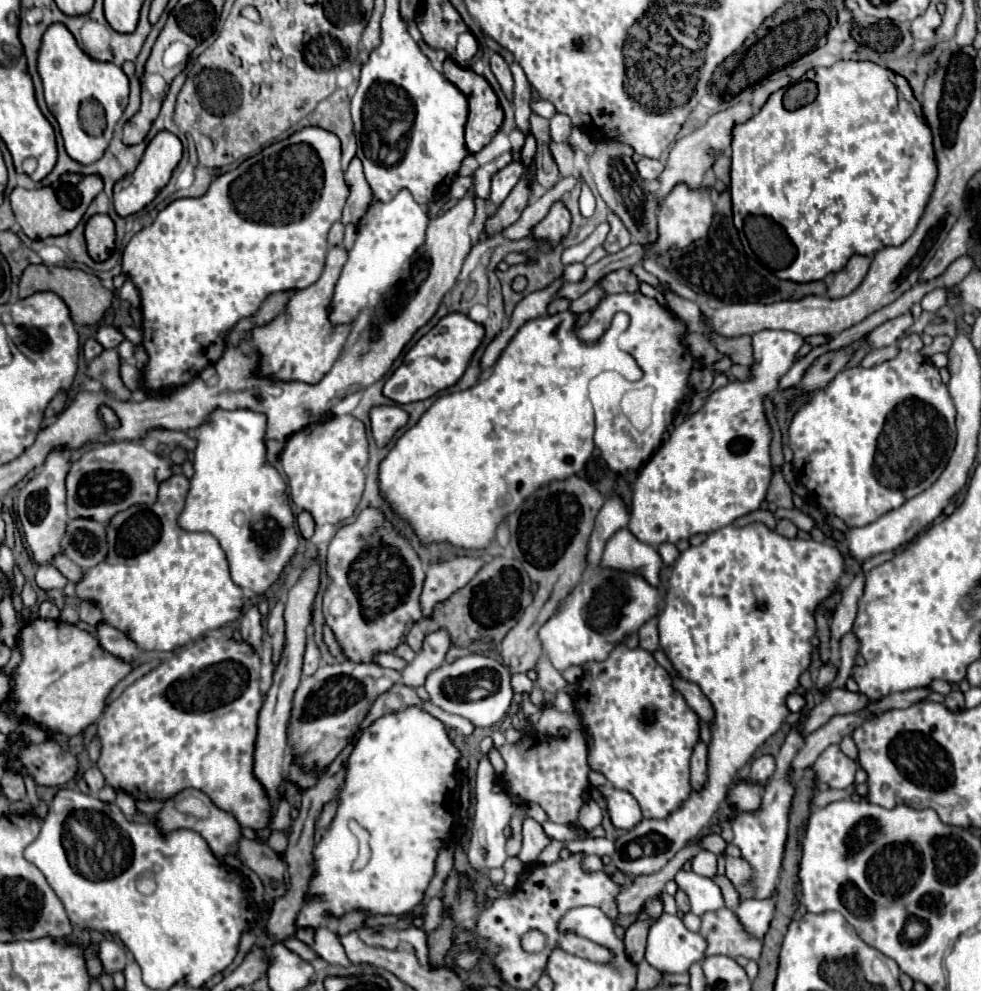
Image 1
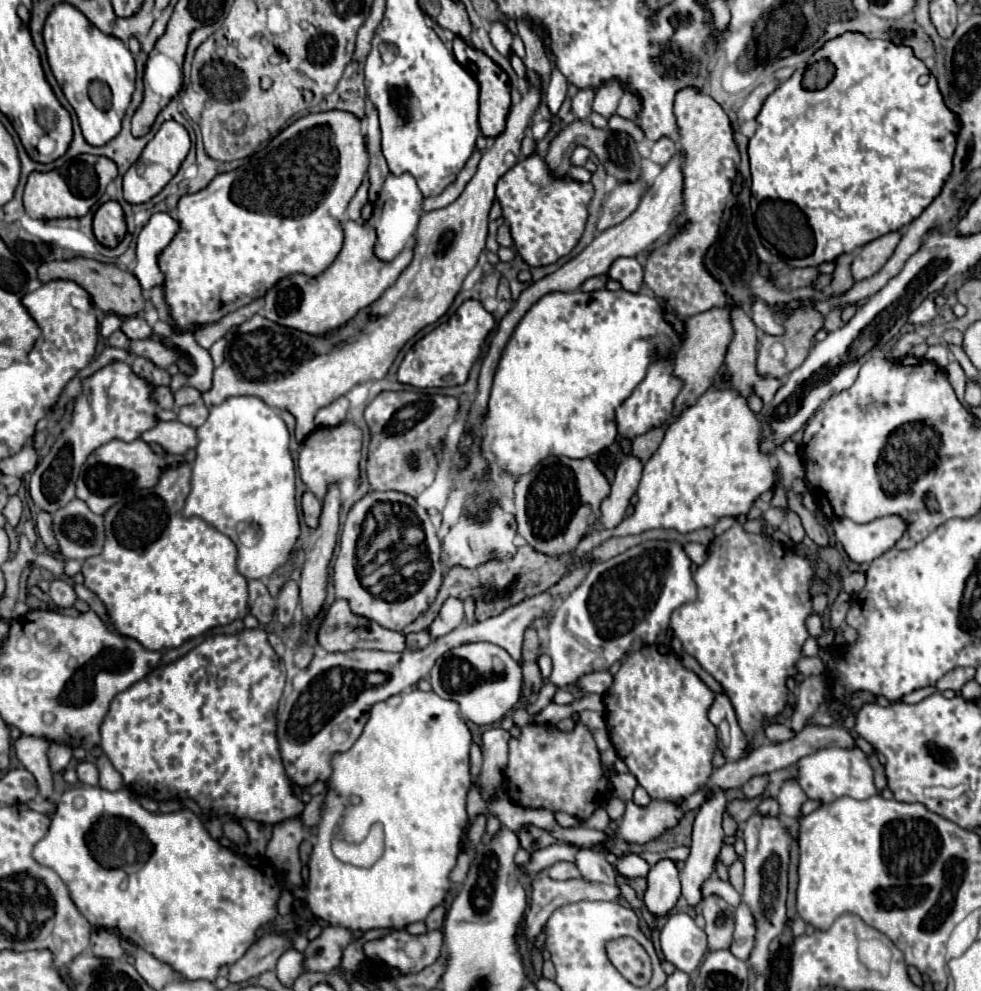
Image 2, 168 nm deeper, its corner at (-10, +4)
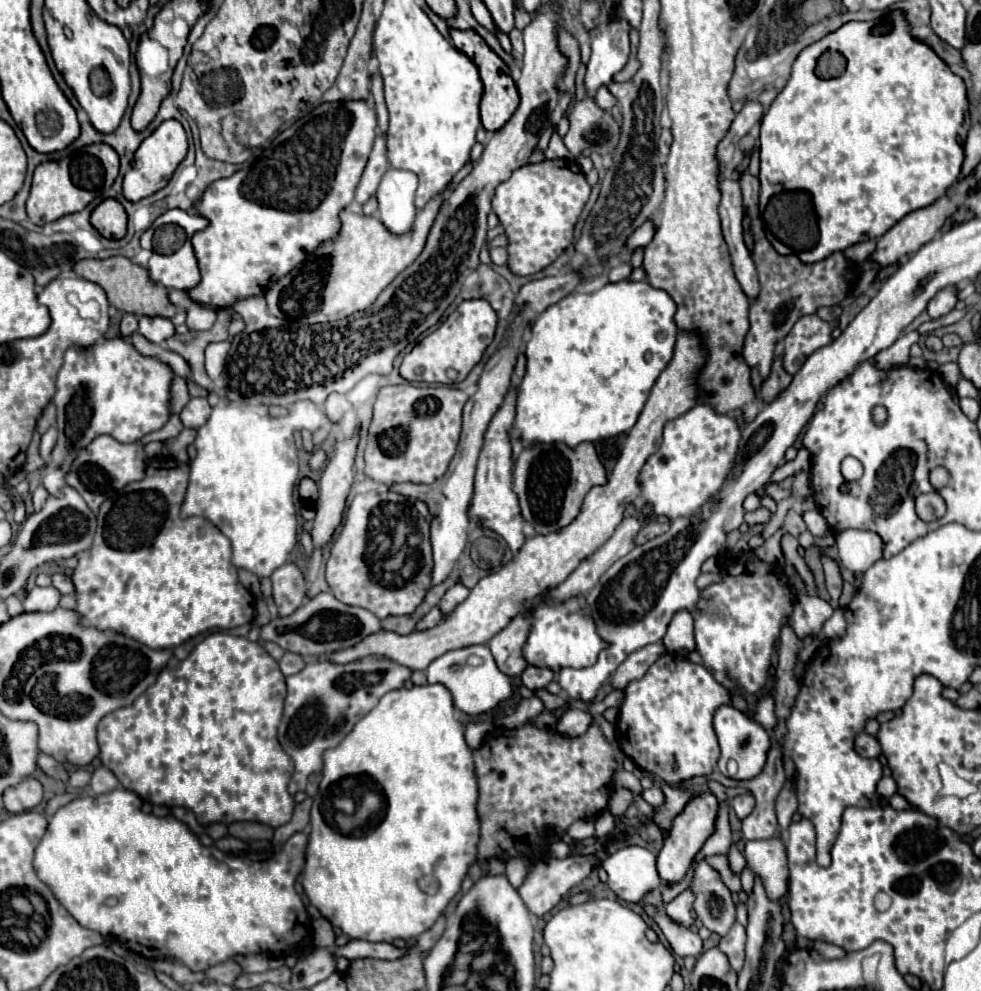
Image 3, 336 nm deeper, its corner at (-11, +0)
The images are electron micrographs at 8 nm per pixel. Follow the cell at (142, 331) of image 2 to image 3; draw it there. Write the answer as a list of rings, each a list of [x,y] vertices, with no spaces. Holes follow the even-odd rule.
[[[139,317],[139,333],[143,333],[151,343],[165,343],[169,337],[175,335],[175,325],[171,319],[165,317]]]

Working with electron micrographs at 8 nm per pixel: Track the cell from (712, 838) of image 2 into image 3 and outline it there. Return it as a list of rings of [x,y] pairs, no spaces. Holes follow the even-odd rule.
[[[685,889],[679,897],[675,897],[671,903],[667,903],[665,913],[669,915],[671,921],[683,925],[683,927],[691,927],[695,923],[695,911],[693,911],[693,893],[691,889]]]

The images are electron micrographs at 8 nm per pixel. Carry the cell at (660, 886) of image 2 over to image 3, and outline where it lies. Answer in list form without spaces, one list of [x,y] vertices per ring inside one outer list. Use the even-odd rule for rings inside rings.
[[[701,789],[701,791],[695,791],[695,797],[691,797],[691,801],[685,805],[683,813],[679,813],[679,817],[675,817],[673,827],[671,827],[667,839],[665,839],[665,845],[663,845],[663,849],[659,851],[659,857],[657,857],[657,871],[659,871],[659,877],[663,881],[675,883],[675,881],[681,881],[687,875],[691,859],[701,851],[703,843],[715,831],[717,809],[719,809],[717,797],[709,789]]]

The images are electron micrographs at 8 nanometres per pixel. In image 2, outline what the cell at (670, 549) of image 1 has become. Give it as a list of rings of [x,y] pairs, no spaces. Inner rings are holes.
[[[688,543],[688,545],[684,547],[684,551],[686,551],[686,555],[692,559],[694,565],[704,563],[704,559],[706,559],[706,547],[700,545],[700,543]]]

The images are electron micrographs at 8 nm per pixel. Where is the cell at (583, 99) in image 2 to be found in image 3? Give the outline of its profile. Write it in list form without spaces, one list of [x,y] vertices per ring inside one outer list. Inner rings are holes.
[[[611,17],[607,23],[591,31],[591,59],[585,73],[585,87],[589,95],[595,93],[601,85],[611,83],[613,75],[619,73],[629,61],[631,29],[633,27],[627,21]]]

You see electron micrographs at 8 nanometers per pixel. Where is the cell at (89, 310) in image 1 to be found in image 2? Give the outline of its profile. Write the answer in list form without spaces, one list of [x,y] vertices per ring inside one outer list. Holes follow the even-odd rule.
[[[74,257],[70,261],[46,261],[38,267],[38,279],[42,283],[54,281],[54,279],[70,279],[70,281],[78,283],[82,289],[86,289],[94,307],[98,307],[104,313],[116,313],[120,317],[132,317],[132,315],[140,313],[144,309],[144,301],[146,301],[142,297],[140,283],[134,275],[130,275],[128,271],[120,271],[114,265],[104,265],[94,259],[86,259],[86,257]]]

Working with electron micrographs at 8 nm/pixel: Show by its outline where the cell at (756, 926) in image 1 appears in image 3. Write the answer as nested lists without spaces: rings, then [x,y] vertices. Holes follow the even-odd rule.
[[[735,923],[731,927],[731,931],[719,941],[719,949],[727,955],[729,965],[735,973],[739,973],[739,969],[743,967],[743,957],[745,957],[745,927],[741,923]]]

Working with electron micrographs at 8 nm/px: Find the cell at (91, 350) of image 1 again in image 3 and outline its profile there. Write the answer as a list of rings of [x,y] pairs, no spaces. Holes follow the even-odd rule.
[[[125,313],[123,319],[121,319],[121,335],[123,335],[123,337],[129,337],[133,331],[137,331],[137,321],[139,321],[137,315]]]

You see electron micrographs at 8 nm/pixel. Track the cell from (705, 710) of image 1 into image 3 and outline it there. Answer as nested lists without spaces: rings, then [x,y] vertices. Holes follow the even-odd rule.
[[[721,705],[715,711],[713,725],[715,725],[715,733],[719,737],[719,745],[721,745],[721,757],[719,757],[719,765],[717,765],[719,771],[723,775],[727,775],[727,761],[735,759],[737,765],[739,765],[739,771],[737,771],[737,775],[733,779],[747,781],[751,777],[757,777],[763,771],[763,765],[767,761],[767,753],[771,749],[771,739],[769,739],[767,731],[763,729],[763,725],[757,723],[755,719],[751,719],[749,715],[741,713],[733,705]]]

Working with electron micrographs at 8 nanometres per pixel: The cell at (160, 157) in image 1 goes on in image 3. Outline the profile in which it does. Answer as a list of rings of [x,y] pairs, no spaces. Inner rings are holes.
[[[175,119],[163,121],[135,151],[135,161],[133,161],[133,169],[125,173],[123,177],[123,195],[127,201],[139,201],[143,197],[153,195],[155,191],[163,189],[173,171],[177,169],[177,165],[185,159],[187,155],[187,133],[183,129],[183,125]]]

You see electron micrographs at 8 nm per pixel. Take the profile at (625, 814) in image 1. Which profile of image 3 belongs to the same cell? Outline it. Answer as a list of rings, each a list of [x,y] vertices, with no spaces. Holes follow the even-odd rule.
[[[655,785],[655,787],[651,787],[651,789],[645,789],[645,791],[643,791],[643,799],[645,799],[647,803],[655,805],[655,807],[659,807],[659,805],[665,803],[665,797],[663,797],[663,791],[661,791],[659,785]]]

